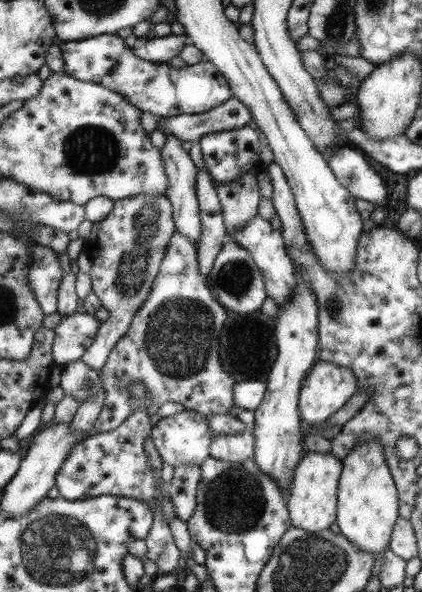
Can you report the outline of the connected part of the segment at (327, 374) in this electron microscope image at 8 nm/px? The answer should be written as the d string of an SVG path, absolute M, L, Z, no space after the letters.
M320 361L311 368L310 375L303 384L301 399L298 403L303 420L307 420L313 427L321 426L332 414L338 412L357 390L358 380L350 369L331 362Z

